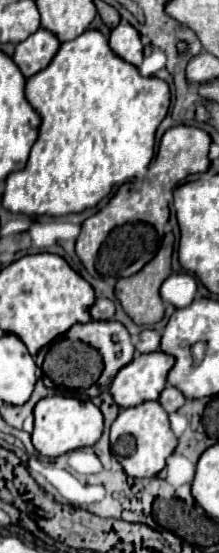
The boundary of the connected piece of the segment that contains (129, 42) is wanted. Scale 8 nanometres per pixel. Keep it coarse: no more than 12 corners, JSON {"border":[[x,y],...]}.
{"border":[[122,22],[110,32],[110,48],[140,66],[140,34]]}

